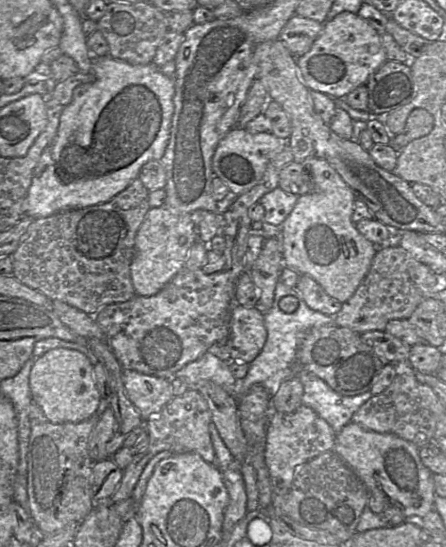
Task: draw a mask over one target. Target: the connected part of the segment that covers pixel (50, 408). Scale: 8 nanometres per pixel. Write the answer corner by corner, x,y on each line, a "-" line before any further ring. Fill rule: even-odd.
55,348
37,358
30,372
29,386
32,401
40,406
46,418
54,424
85,421
96,414
101,402
94,380
94,366
86,355
73,349

